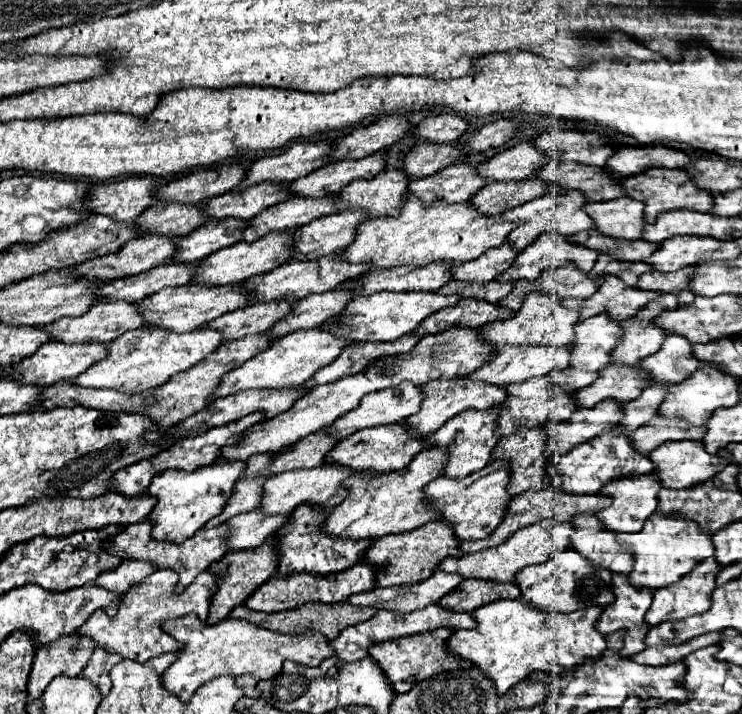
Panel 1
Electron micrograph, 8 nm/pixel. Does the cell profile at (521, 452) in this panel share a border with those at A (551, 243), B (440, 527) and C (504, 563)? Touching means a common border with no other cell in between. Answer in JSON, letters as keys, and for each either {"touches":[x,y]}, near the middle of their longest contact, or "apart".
{"A":"apart","B":"apart","C":"apart"}

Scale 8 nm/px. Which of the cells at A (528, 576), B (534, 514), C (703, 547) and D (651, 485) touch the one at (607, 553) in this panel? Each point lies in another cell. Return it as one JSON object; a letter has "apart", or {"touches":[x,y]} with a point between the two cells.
{"A":{"touches":[591,562]},"B":{"touches":[583,512]},"C":{"touches":[634,560]},"D":{"touches":[604,525]}}

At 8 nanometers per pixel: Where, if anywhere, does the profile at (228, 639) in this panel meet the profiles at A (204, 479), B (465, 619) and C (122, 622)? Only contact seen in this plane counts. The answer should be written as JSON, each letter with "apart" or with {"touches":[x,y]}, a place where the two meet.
{"A":"apart","B":{"touches":[332,647]},"C":{"touches":[177,619]}}

